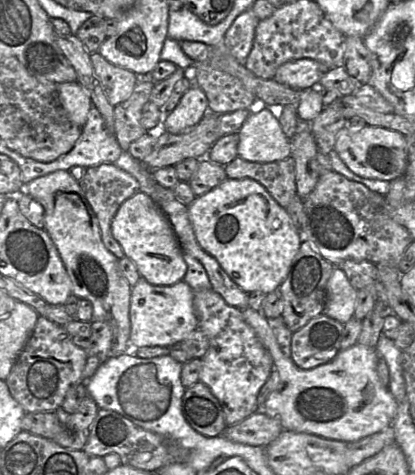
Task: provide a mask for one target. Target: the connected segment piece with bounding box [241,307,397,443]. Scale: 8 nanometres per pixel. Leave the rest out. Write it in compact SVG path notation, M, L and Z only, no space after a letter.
M249 307L241 309L241 312L246 323L251 326L269 352L273 360L274 370L279 374L278 385L269 394L261 411L278 420L284 430L353 443L392 426L397 412L397 404L389 389L384 387L379 380L376 366L380 356L376 348L356 343L346 350L339 351L332 361L304 370L296 366L291 356L288 358L283 354L271 327L271 320L264 317L261 312Z

